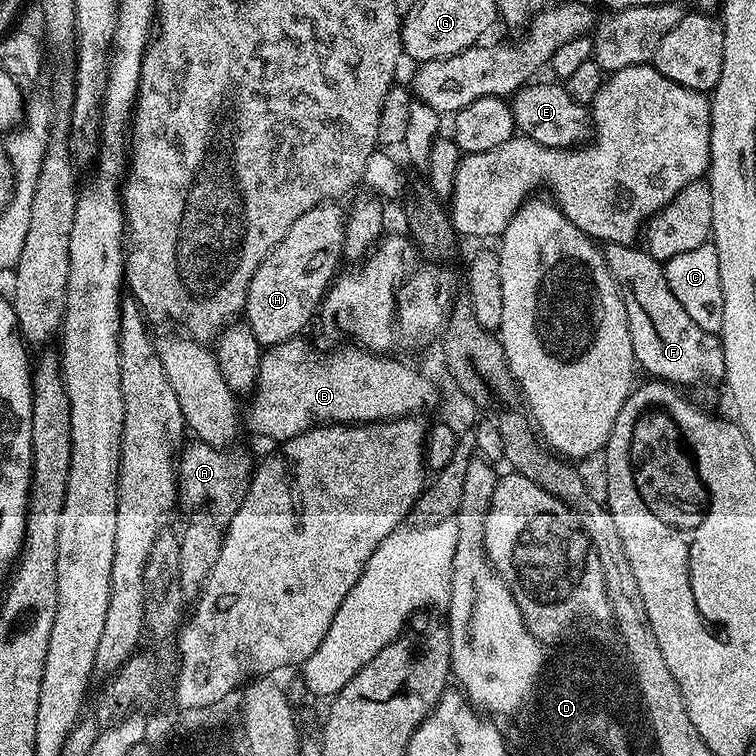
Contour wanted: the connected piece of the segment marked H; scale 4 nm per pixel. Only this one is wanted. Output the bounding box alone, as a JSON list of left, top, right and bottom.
[243,202,346,346]

